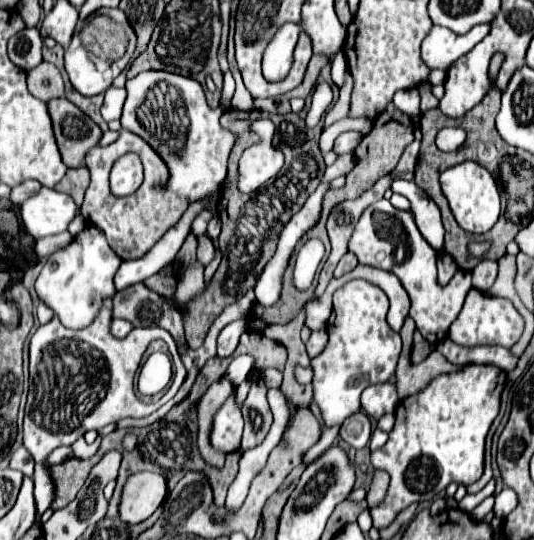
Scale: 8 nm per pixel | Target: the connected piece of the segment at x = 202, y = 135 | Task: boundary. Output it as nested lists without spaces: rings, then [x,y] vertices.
[[[142,72],[126,82],[126,104],[122,128],[144,138],[168,166],[166,190],[192,202],[204,202],[204,210],[214,210],[210,202],[226,178],[226,162],[238,136],[220,126],[220,108],[210,108],[204,90],[194,78],[170,72]]]

